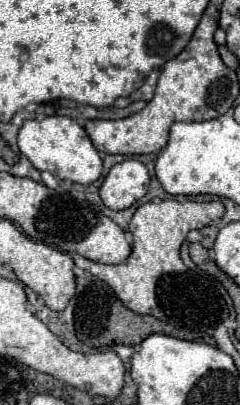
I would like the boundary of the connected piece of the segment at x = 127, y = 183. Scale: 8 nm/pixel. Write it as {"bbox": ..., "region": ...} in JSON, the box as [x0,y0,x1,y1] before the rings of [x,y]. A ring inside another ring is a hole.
{"bbox":[100,159,150,211],"region":[[[124,159],[106,175],[100,187],[100,197],[108,209],[122,211],[142,199],[148,193],[148,185],[150,175],[146,165],[136,159]]]}

